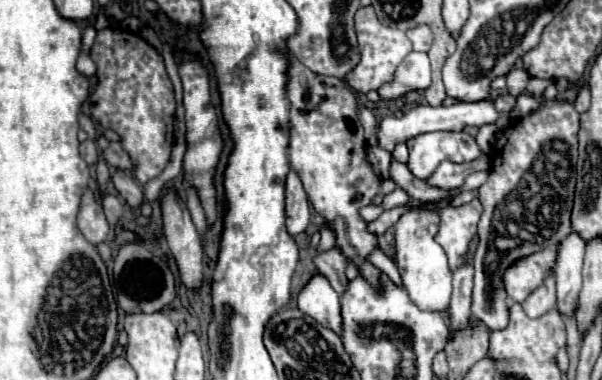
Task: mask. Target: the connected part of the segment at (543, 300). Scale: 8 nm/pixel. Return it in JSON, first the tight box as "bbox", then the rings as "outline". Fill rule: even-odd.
{"bbox":[522,271,556,317],"outline":[[[552,271],[544,279],[544,283],[534,293],[530,293],[530,297],[522,303],[522,307],[530,317],[540,317],[556,307],[556,277]]]}

